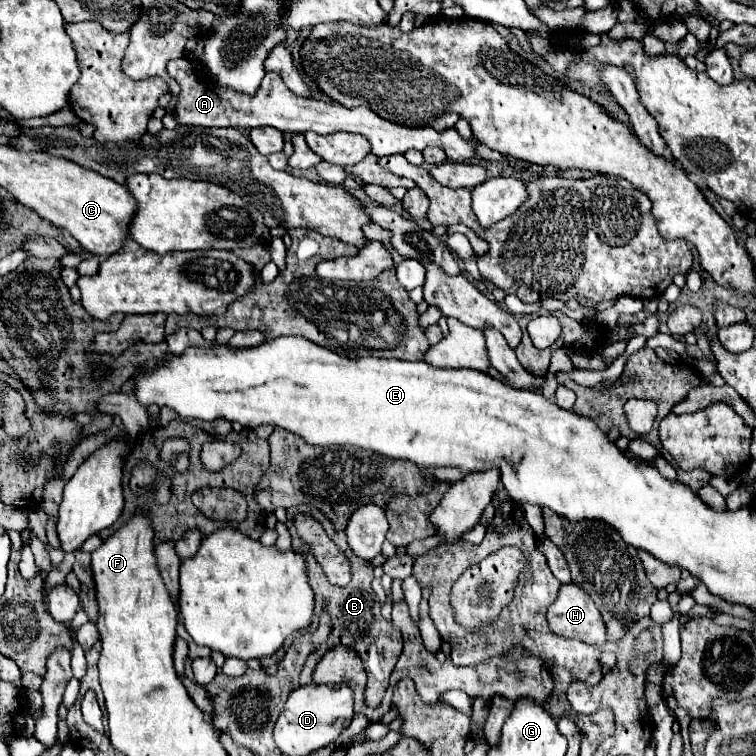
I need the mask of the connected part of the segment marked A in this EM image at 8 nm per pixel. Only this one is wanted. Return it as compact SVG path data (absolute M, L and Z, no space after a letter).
M178 58L170 60L166 66L166 72L180 84L182 92L178 96L178 124L190 124L190 126L204 126L204 128L216 128L216 126L234 126L234 128L258 128L258 126L272 126L286 132L316 132L316 134L332 134L338 130L344 132L356 132L368 138L372 144L372 152L376 156L392 156L392 154L406 154L408 150L424 150L428 146L440 146L454 162L464 160L478 160L474 146L480 144L476 138L464 140L456 130L446 130L444 134L436 132L434 128L404 128L400 124L392 124L366 106L360 108L344 108L336 102L322 102L314 98L302 98L292 94L276 74L266 74L260 82L254 96L246 96L242 92L236 92L226 86L218 86L210 80L210 76L204 72L204 66L194 58Z

